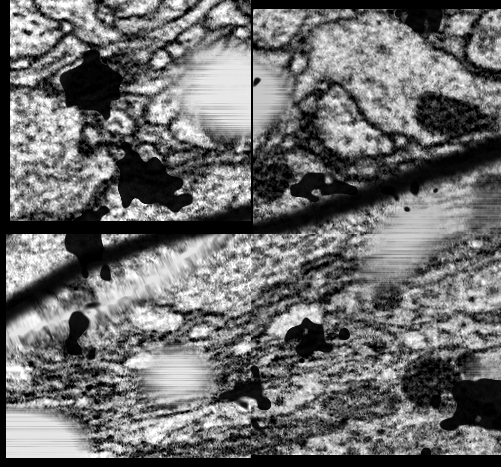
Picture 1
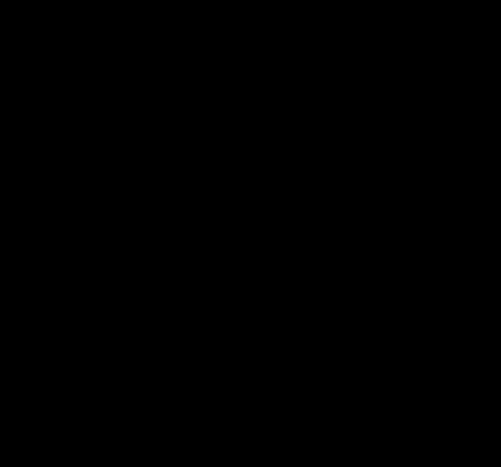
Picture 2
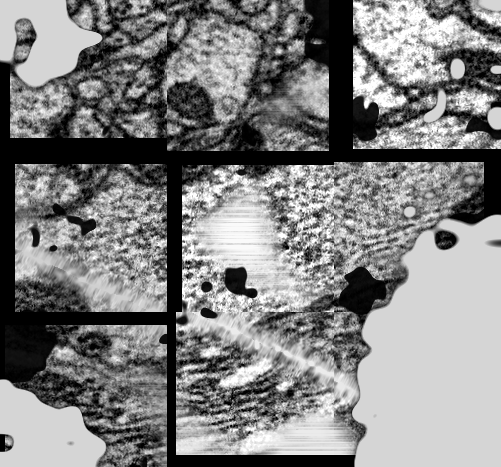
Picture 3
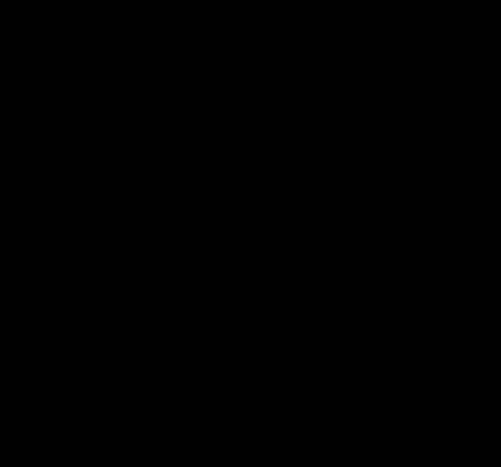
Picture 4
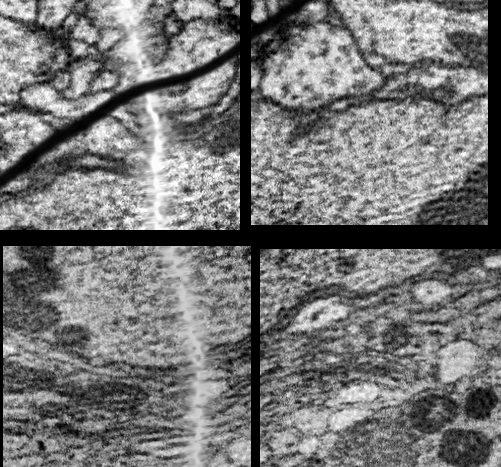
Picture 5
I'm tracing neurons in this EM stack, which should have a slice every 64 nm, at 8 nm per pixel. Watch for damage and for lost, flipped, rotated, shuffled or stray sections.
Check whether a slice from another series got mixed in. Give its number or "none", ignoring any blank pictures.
none

